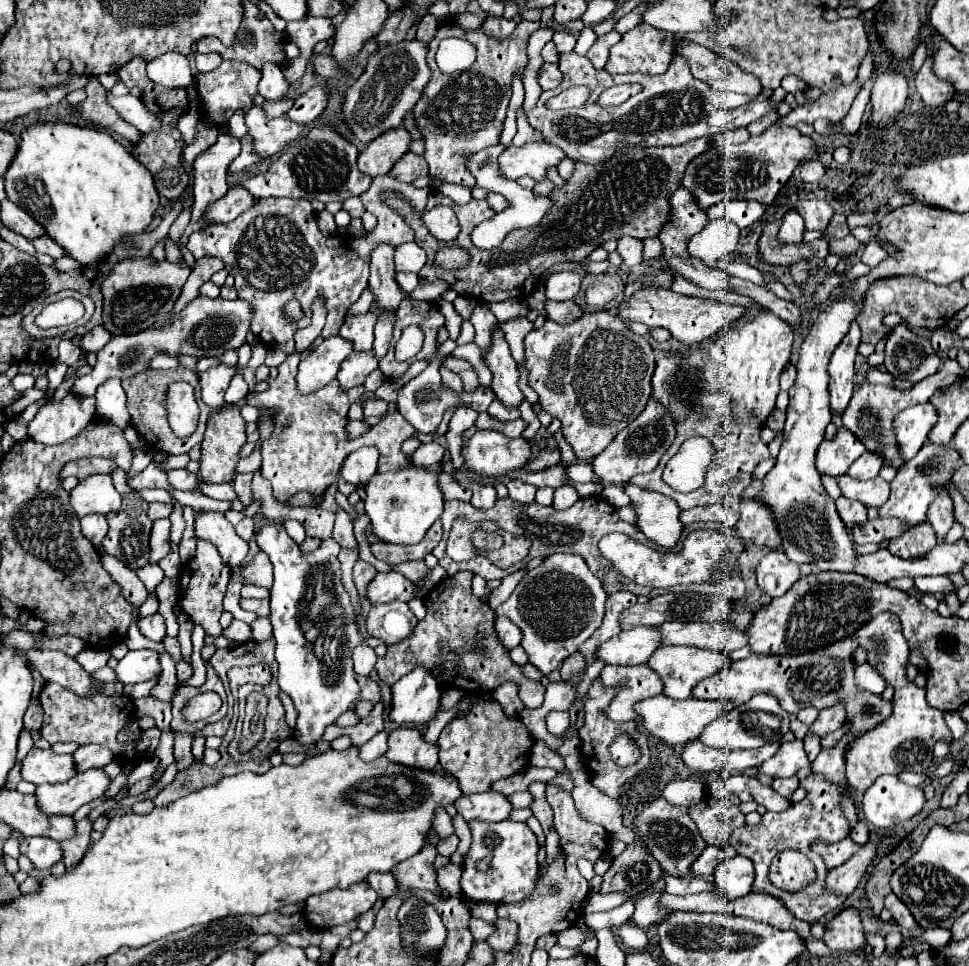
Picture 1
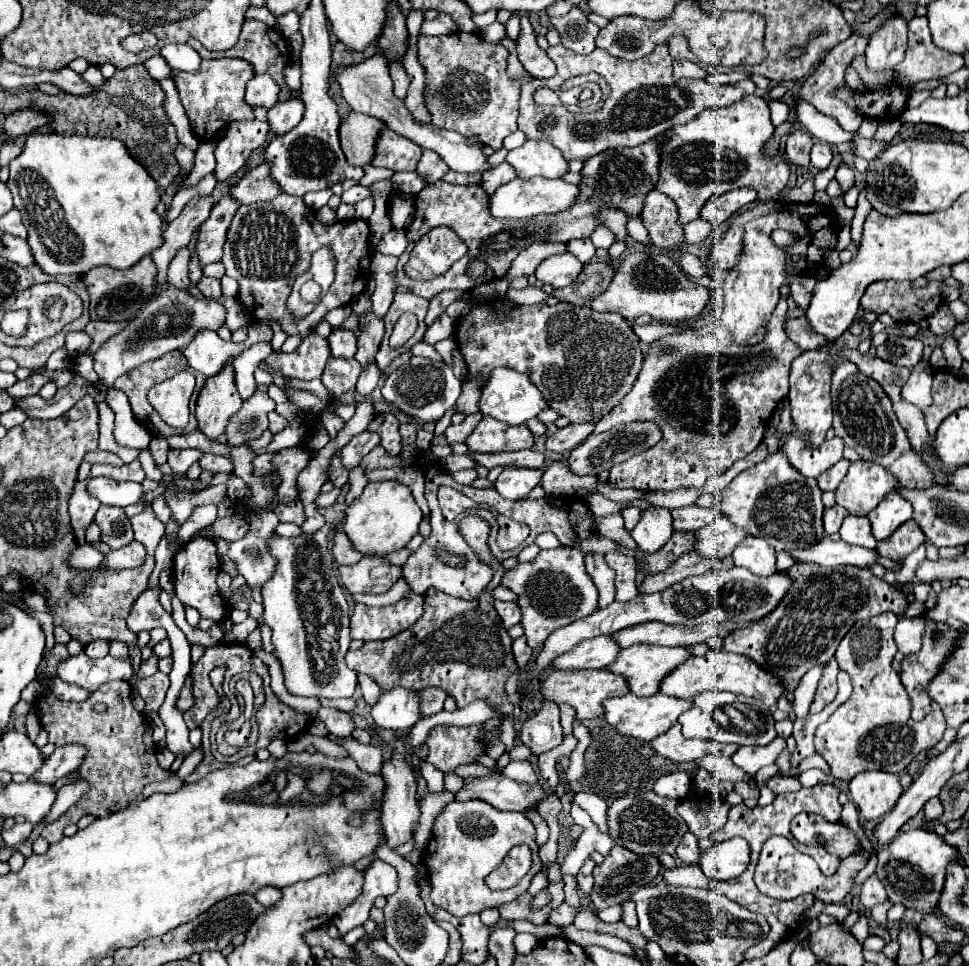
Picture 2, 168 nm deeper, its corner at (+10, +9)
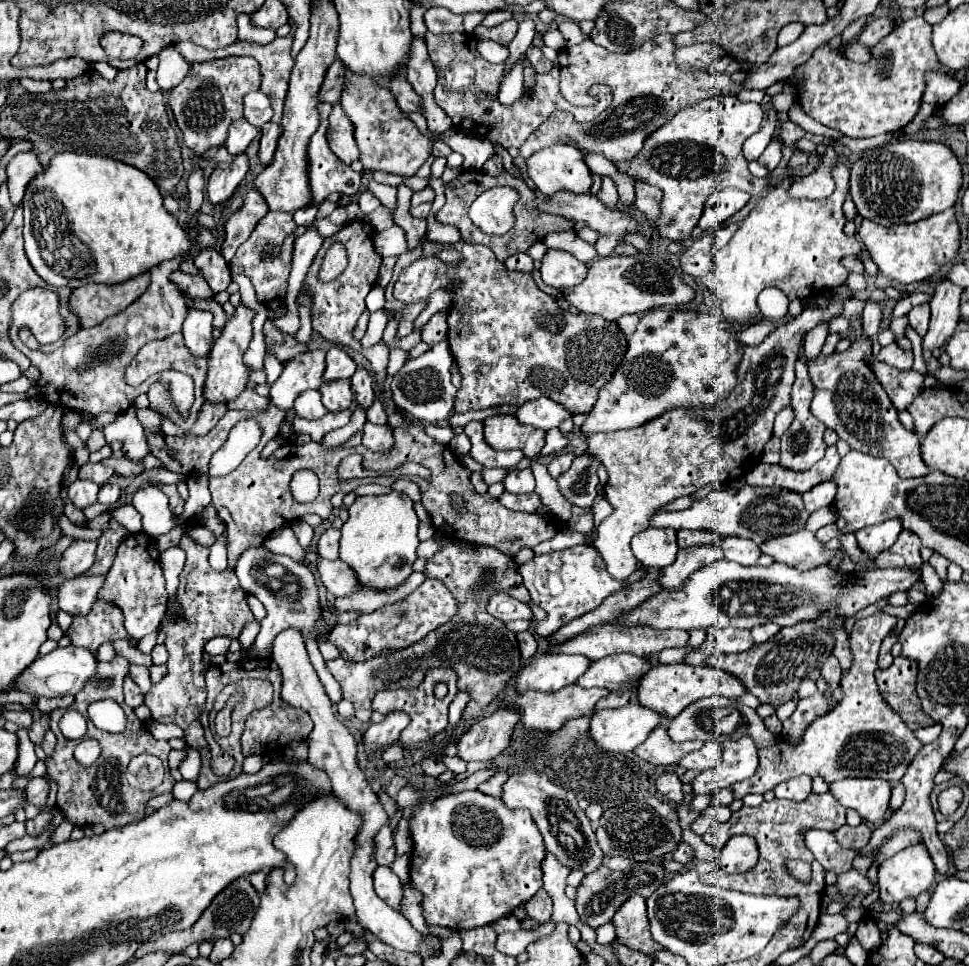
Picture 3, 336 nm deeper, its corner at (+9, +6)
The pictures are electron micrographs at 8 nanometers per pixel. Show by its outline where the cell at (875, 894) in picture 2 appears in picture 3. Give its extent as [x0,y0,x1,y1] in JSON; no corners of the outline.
[835,870,873,896]

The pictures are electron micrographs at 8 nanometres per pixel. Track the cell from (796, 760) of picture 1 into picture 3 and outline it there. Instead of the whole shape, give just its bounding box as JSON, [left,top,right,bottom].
[691,736,759,796]

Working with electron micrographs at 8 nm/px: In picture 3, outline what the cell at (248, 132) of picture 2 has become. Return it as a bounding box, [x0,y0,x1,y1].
[207,154,249,206]

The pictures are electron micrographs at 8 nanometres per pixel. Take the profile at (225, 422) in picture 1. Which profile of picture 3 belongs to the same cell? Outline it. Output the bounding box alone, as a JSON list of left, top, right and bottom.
[205,304,255,402]

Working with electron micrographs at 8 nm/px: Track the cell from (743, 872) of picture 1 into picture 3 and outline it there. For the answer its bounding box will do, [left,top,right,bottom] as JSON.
[717,834,759,872]

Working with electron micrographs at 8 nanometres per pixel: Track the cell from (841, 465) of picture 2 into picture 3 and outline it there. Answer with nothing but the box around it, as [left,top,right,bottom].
[801,482,835,512]

